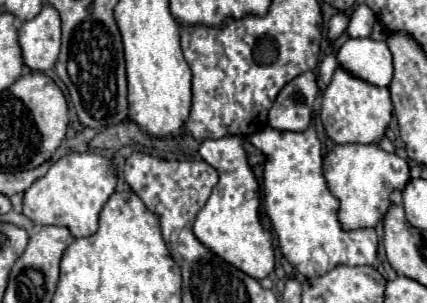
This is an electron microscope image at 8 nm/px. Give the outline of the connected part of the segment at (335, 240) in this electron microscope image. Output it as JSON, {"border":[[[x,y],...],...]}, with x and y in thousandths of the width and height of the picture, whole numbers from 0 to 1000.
{"border":[[[637,340],[628,373],[628,413],[614,432],[581,452],[581,465],[609,492],[623,518],[618,531],[618,690],[623,710],[651,776],[651,809],[660,842],[674,868],[684,868],[712,914],[745,914],[768,894],[778,894],[792,875],[871,875],[881,861],[881,822],[885,822],[885,776],[876,756],[834,756],[834,762],[806,762],[792,736],[787,696],[792,696],[792,657],[773,637],[763,591],[754,578],[754,498],[749,465],[740,452],[735,419],[726,419],[731,376],[672,373],[646,343]]]}

